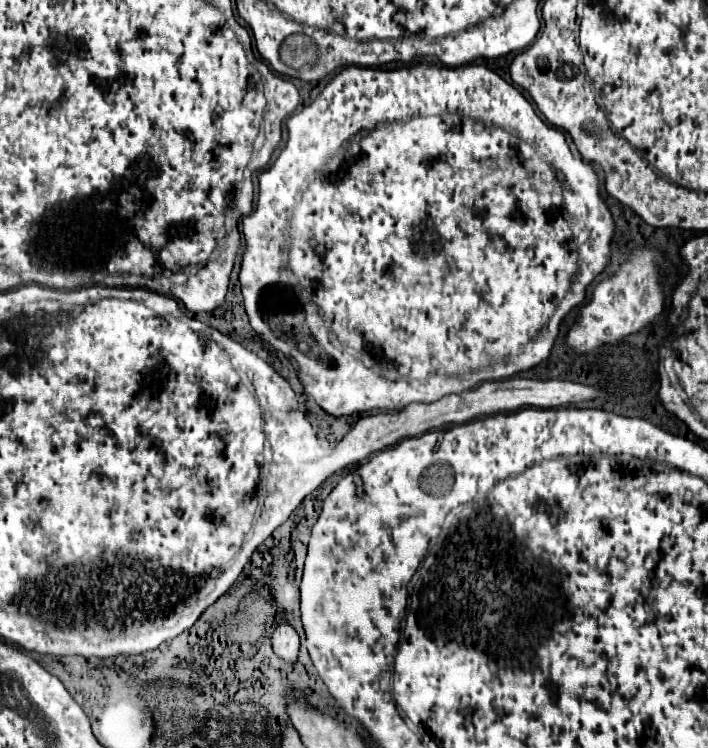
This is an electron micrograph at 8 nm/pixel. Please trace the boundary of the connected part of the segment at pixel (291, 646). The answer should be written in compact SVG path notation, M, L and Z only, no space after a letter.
M280 623L272 633L272 647L276 655L286 659L288 663L294 663L298 659L300 637L288 623Z

